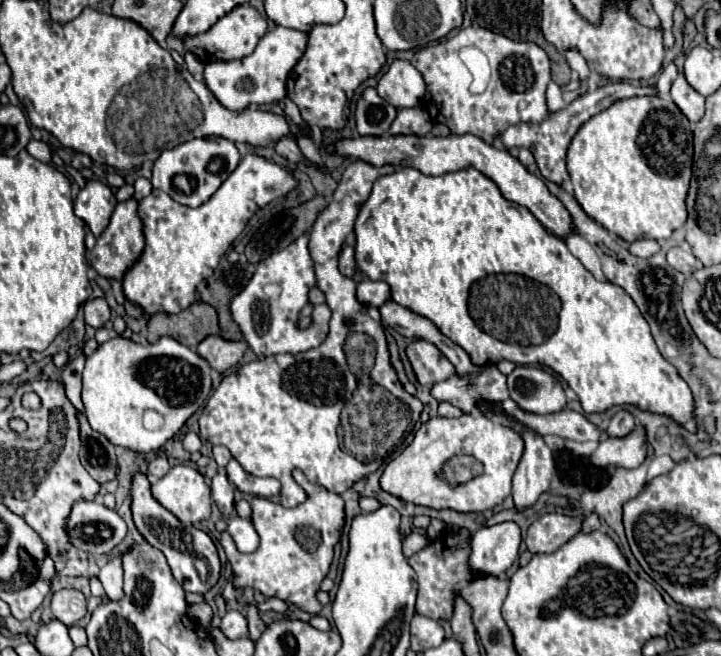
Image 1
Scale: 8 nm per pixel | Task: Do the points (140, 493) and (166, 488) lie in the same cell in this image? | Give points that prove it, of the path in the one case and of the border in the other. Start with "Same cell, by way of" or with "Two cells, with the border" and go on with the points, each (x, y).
Two cells, with the border (151, 481), (150, 488), (156, 502), (161, 503), (165, 509), (171, 511), (183, 523), (199, 525)

